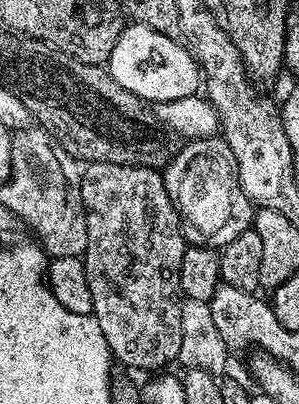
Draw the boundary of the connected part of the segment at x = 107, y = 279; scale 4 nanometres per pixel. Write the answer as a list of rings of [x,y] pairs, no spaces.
[[[92,161],[82,170],[81,199],[83,210],[87,212],[87,249],[81,255],[85,269],[85,280],[89,285],[92,295],[92,314],[95,321],[101,327],[101,335],[105,335],[107,350],[112,358],[119,361],[128,370],[131,369],[155,369],[153,371],[166,370],[170,361],[174,362],[181,351],[181,290],[179,288],[179,268],[181,267],[181,255],[185,248],[185,233],[181,228],[179,210],[175,208],[175,202],[167,194],[167,184],[163,181],[162,172],[158,169],[149,169],[144,165],[122,165],[121,163],[109,163],[108,161]]]

